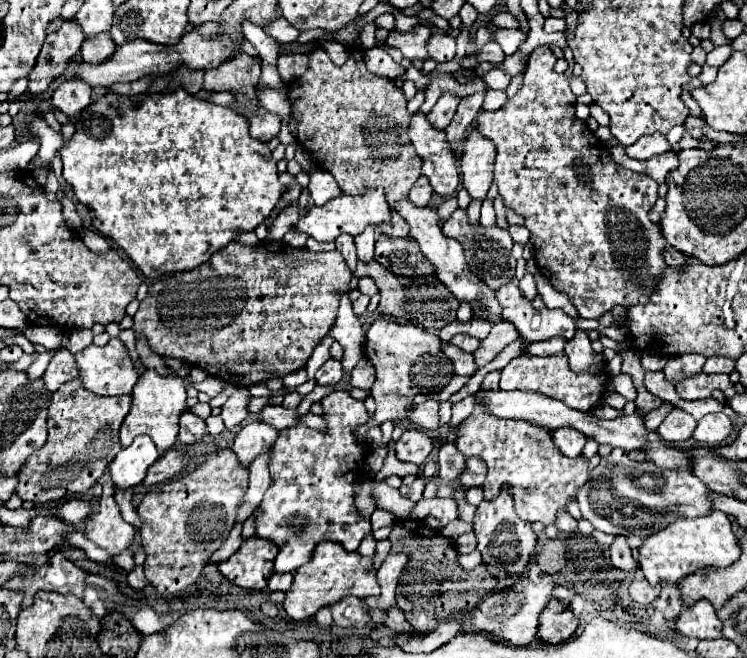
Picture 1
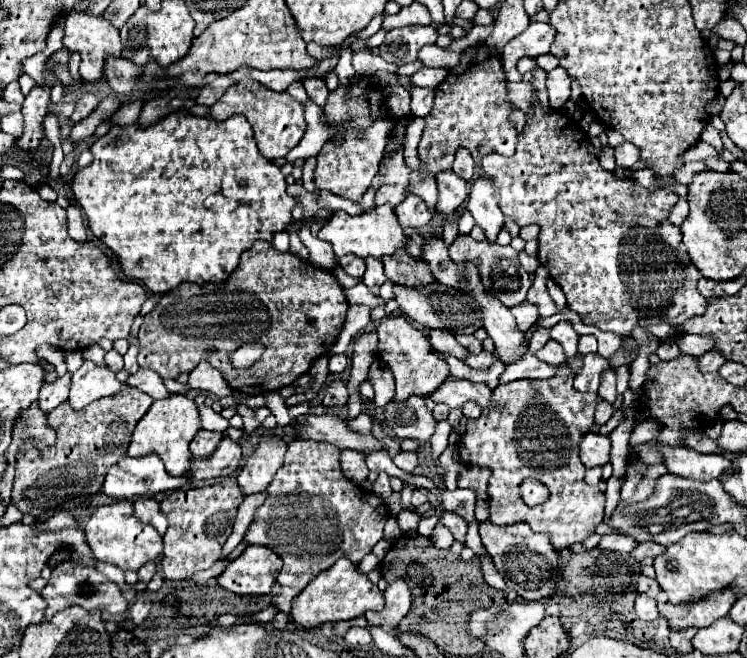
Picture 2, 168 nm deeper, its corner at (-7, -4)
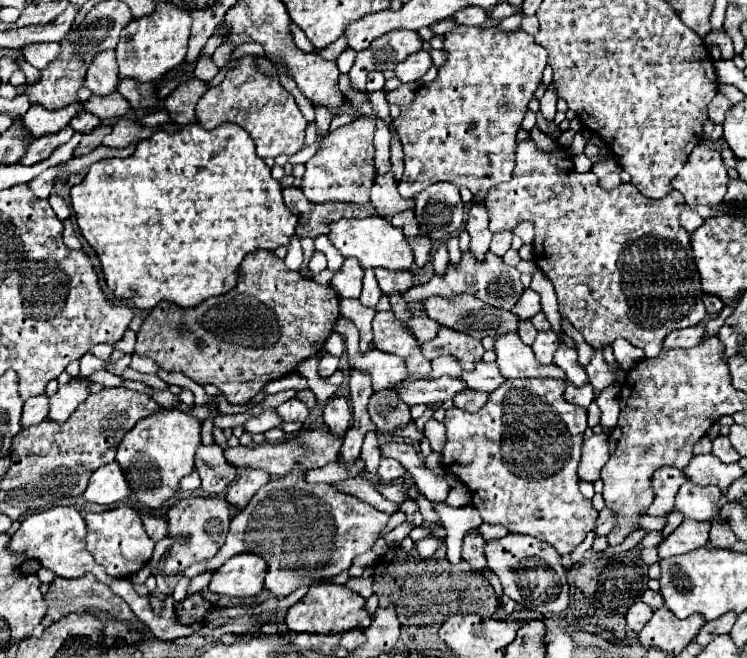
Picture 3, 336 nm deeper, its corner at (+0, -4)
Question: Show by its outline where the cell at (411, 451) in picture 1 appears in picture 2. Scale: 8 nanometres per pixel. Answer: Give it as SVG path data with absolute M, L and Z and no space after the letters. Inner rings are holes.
M399 452L393 458L393 462L395 462L395 466L399 466L405 472L413 472L419 466L419 456L415 452Z

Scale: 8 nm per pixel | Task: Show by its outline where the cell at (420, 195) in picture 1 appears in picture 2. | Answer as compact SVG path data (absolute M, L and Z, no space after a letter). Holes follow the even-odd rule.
M407 196L397 208L395 214L399 218L399 224L405 228L421 228L425 224L429 224L431 220L431 212L425 206L423 200L419 200L417 196Z

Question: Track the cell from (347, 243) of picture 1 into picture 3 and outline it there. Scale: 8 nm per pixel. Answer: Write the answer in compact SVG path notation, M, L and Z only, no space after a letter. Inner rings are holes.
M346 258L342 268L332 278L332 286L342 298L358 298L362 290L362 266L356 262L356 258Z

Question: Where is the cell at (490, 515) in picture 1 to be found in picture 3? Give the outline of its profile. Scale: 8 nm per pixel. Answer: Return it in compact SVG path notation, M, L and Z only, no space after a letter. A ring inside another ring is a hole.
M506 534L504 538L490 540L484 546L488 566L498 574L504 594L514 602L534 610L538 614L560 614L570 602L570 588L566 580L566 568L560 562L560 556L548 542L524 536L524 534Z

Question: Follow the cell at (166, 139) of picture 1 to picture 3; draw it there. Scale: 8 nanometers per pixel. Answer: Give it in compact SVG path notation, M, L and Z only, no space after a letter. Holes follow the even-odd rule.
M234 122L220 124L214 130L206 130L200 124L178 126L176 132L156 130L150 138L140 140L128 158L104 158L104 160L94 162L90 166L88 174L84 176L84 180L80 184L72 186L70 200L72 200L74 214L76 214L76 224L82 232L82 236L96 250L96 254L100 258L110 292L114 294L116 300L128 300L130 306L136 310L152 310L160 300L168 300L182 308L190 308L190 306L200 304L208 296L226 294L228 290L232 290L236 286L238 266L240 266L242 258L254 250L276 250L278 246L288 246L288 240L294 234L294 228L298 222L298 218L286 208L286 204L282 200L280 182L270 176L270 168L266 166L266 162L258 154L254 154L252 138L248 136L248 132L244 128L240 128Z

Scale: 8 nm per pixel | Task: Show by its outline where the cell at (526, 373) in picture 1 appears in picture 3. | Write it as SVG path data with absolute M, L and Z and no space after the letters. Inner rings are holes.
M556 378L506 380L500 388L496 388L488 396L488 402L476 414L454 410L454 408L446 410L444 424L446 424L446 438L448 438L448 442L446 442L444 450L442 450L444 468L448 472L456 474L468 486L468 490L472 494L472 504L478 508L478 512L482 516L482 522L486 522L486 524L502 524L502 526L506 526L514 534L528 534L528 536L534 536L538 540L546 540L546 542L550 542L556 548L558 554L570 554L578 544L582 544L582 540L594 528L596 518L598 518L598 510L592 506L592 502L588 498L584 498L580 494L580 490L578 490L578 474L576 474L576 468L578 468L578 462L580 462L580 448L582 448L582 442L584 442L584 430L586 430L586 410L582 406L566 402L564 400L564 390L566 390L566 380L556 380Z

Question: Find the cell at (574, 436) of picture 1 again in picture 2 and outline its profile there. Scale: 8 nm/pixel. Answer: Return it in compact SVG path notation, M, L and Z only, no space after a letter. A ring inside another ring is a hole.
M589 432L581 440L581 462L585 468L595 468L595 466L605 466L609 462L609 452L611 452L611 440L609 436L593 434Z

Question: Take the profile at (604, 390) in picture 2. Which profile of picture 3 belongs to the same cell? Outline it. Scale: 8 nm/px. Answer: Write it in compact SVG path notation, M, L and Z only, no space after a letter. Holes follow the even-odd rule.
M532 138L516 142L516 166L512 180L492 188L484 200L490 210L490 230L506 232L514 230L520 222L528 220L536 228L534 254L536 266L554 284L560 314L584 336L584 340L596 350L594 358L586 366L586 374L594 392L602 392L614 382L624 380L627 372L614 369L602 358L602 346L612 344L616 338L626 338L634 346L642 348L648 358L662 350L662 340L668 332L678 328L696 326L704 316L700 274L692 262L692 250L688 250L688 232L678 224L678 216L684 210L684 196L672 190L660 200L646 198L632 184L620 184L614 190L602 190L598 178L592 172L576 172L572 158L562 154L566 150L556 142L552 152L544 152Z

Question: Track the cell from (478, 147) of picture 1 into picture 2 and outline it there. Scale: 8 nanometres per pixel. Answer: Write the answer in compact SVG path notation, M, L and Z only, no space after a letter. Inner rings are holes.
M477 178L471 184L467 210L473 214L475 224L483 228L487 242L495 242L499 230L503 228L503 212L497 204L497 192L493 188L493 180Z

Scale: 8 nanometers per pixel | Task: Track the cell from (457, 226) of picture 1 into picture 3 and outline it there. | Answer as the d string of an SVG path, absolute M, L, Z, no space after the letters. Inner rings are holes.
M466 250L466 252L462 252L462 260L458 264L448 264L444 274L434 274L434 278L430 278L426 284L412 286L410 290L402 294L402 298L406 302L412 302L412 300L424 300L430 296L472 294L472 296L480 298L484 304L490 304L494 308L512 310L512 306L518 302L522 290L524 290L524 286L520 282L520 272L516 268L504 264L504 260L500 256L488 252L484 256L484 260L478 260L472 256L470 250Z

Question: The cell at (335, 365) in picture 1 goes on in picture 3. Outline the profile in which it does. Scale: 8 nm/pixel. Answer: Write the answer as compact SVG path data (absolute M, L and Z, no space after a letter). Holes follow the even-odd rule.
M334 396L334 398L326 400L324 410L322 410L322 418L328 424L330 432L344 434L350 426L350 420L352 420L352 412L350 412L350 406L348 406L346 398Z

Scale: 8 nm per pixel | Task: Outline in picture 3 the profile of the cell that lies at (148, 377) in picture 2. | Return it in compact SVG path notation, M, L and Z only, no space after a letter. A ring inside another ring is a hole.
M108 370L94 372L94 374L90 376L90 380L92 380L92 382L98 382L98 384L102 384L102 386L120 386L120 384L124 382L124 378L114 376L114 374L110 374Z

